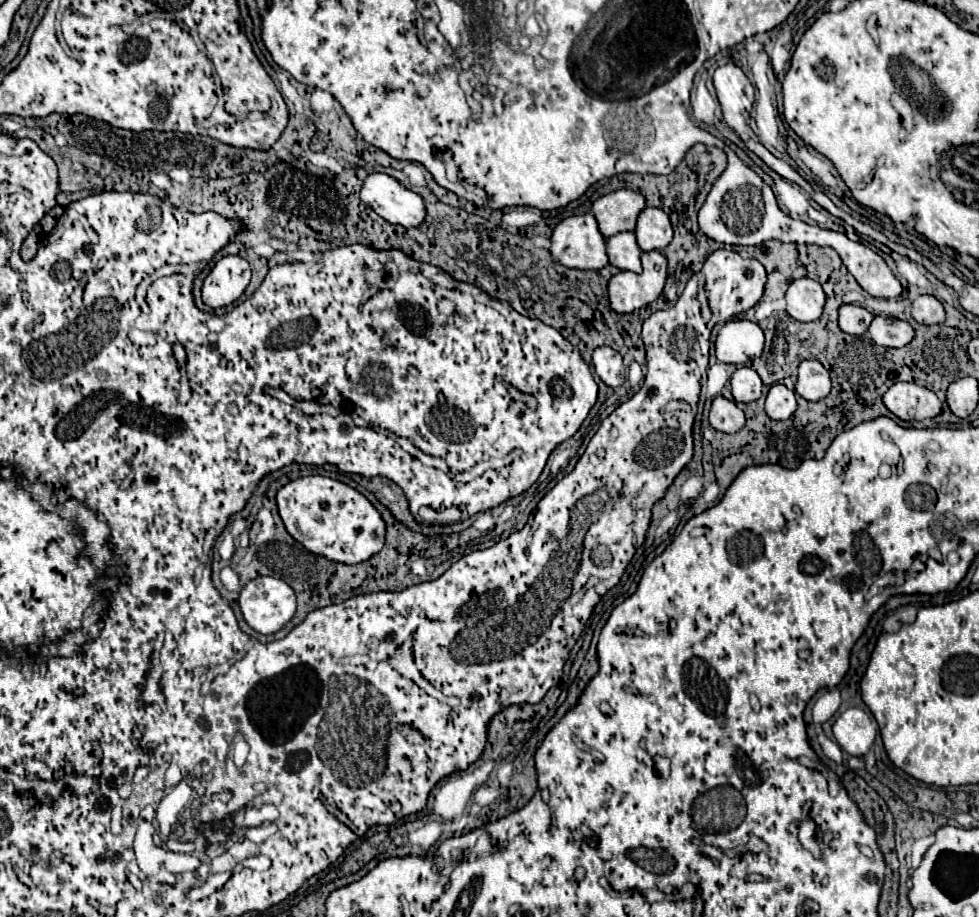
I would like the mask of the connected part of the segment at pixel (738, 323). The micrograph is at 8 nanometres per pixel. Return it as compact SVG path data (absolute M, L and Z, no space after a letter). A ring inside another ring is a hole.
M730 320L716 338L716 358L728 364L746 364L760 358L764 348L764 332L748 320Z

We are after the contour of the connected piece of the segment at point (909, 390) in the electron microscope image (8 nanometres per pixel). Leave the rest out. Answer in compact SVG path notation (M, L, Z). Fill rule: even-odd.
M896 382L884 394L884 406L904 422L928 420L940 414L938 396L914 382Z

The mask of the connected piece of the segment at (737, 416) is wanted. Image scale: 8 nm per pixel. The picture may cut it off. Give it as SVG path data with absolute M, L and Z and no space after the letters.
M716 396L710 410L710 426L724 434L734 434L746 424L744 412L724 396Z

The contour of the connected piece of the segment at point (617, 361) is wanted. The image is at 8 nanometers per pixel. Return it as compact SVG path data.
M608 346L596 348L596 350L594 350L594 356L592 356L592 362L594 362L596 374L602 378L604 384L608 384L608 386L612 386L612 388L624 384L626 366L624 366L624 362L622 362L620 352L616 352L616 350L608 348Z

